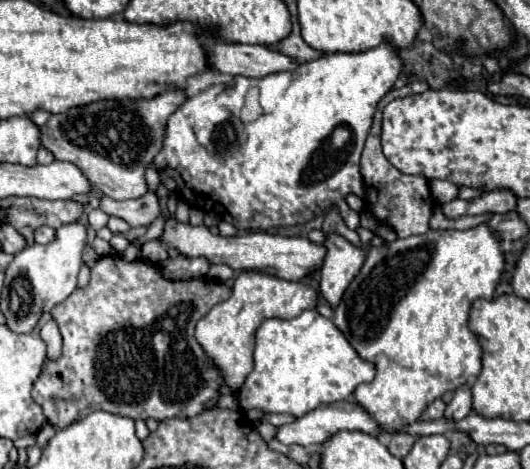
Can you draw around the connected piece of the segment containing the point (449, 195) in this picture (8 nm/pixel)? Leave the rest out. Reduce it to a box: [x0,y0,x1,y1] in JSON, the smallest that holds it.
[431,180,459,204]

